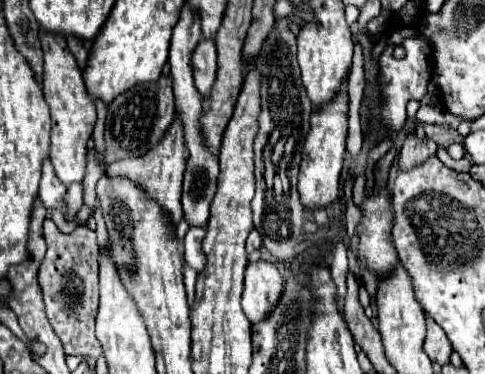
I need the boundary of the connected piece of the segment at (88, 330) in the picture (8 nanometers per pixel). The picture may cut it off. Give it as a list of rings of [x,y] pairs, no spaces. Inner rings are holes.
[[[46,218],[44,220],[44,238],[48,244],[48,252],[38,270],[38,284],[44,296],[48,320],[56,332],[56,336],[64,344],[66,354],[86,354],[86,356],[102,356],[102,346],[94,334],[94,318],[98,312],[98,246],[96,234],[88,226],[76,226],[72,234],[62,234],[56,224]]]

